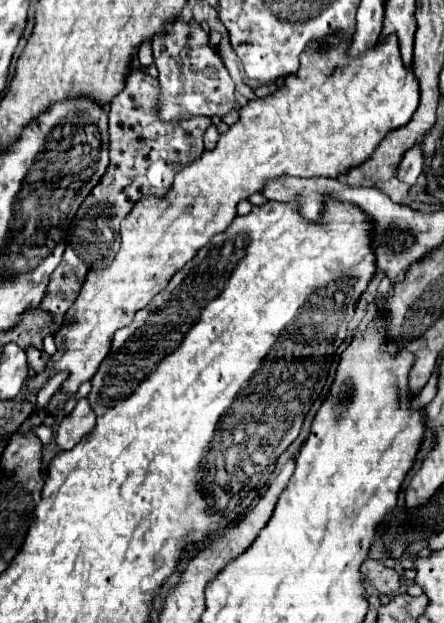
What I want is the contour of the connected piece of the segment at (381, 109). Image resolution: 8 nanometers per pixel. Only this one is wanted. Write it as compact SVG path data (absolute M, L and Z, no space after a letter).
M390 35L382 45L374 45L374 49L362 53L358 59L346 57L348 43L350 39L346 39L346 43L338 43L338 47L328 47L324 55L310 47L310 51L302 55L302 71L290 75L286 85L274 91L270 97L248 101L240 111L240 119L220 135L218 145L212 151L204 151L194 163L184 167L176 175L174 185L166 195L144 195L138 199L138 203L134 203L132 211L120 223L122 245L114 261L106 269L90 271L86 275L76 303L66 313L64 327L54 333L58 351L50 357L46 379L60 371L68 371L68 379L60 385L44 409L34 411L20 425L18 433L24 435L42 425L54 409L74 399L76 389L84 381L90 381L100 363L106 359L114 333L120 327L126 327L134 319L136 311L146 307L150 299L168 285L172 275L184 267L184 263L188 263L216 233L224 231L232 223L236 217L236 205L242 199L260 193L268 181L278 177L290 175L336 179L352 167L368 161L376 147L384 141L386 133L410 121L418 107L418 81L412 73L412 67L406 69L400 59L398 39Z

